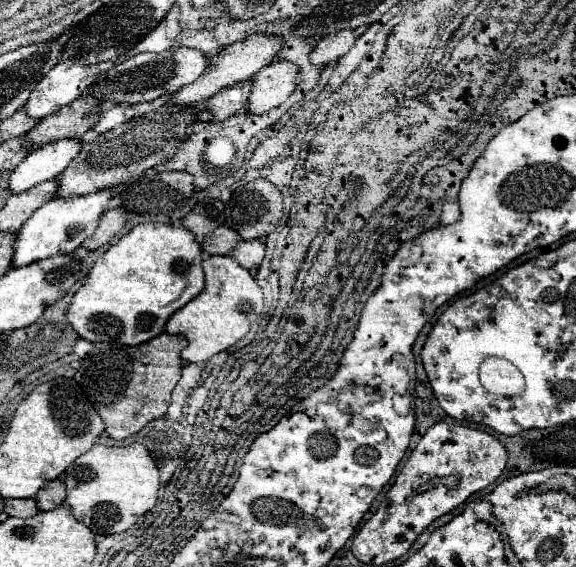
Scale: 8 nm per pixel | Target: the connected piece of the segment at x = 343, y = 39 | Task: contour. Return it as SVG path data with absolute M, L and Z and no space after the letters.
M342 31L342 35L328 35L326 39L320 39L310 53L310 63L314 67L326 67L334 61L338 61L344 53L348 53L356 41L356 31Z

